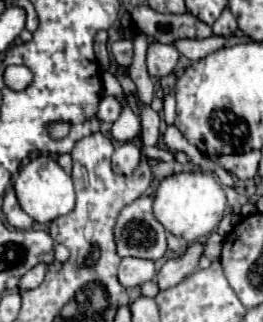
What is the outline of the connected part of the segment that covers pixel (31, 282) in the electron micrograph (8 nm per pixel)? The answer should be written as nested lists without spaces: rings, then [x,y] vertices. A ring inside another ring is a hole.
[[[37,264],[35,268],[31,268],[23,278],[21,278],[21,284],[19,288],[21,290],[29,290],[29,288],[37,288],[41,282],[43,282],[43,276],[47,272],[47,264]]]

